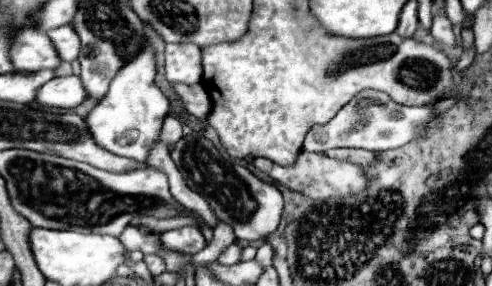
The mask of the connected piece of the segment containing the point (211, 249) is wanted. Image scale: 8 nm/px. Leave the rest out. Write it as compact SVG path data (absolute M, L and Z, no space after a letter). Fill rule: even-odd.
M218 222L216 230L214 230L214 236L212 236L212 240L206 244L206 248L200 250L200 252L196 252L196 254L192 256L194 266L206 266L206 262L216 262L218 256L220 256L230 244L234 244L234 242L236 242L236 236L234 236L232 228L230 228L228 224L224 224L224 222Z

